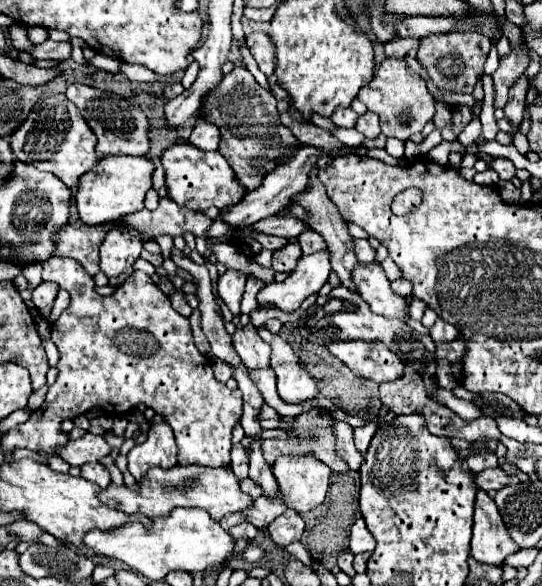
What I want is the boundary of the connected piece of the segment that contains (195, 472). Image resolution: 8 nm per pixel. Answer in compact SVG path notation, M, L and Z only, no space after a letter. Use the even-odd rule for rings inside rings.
M177 464L169 470L163 468L151 468L151 472L143 478L141 482L141 492L135 494L131 492L127 486L109 486L105 490L101 490L99 498L103 502L107 502L107 498L113 498L119 502L119 510L127 512L127 514L143 514L149 518L155 516L165 516L171 514L171 510L175 510L177 506L197 506L197 508L205 508L213 520L221 520L225 514L231 512L243 512L247 508L253 506L253 498L249 494L245 494L239 486L239 478L233 474L231 468L209 468L209 466L199 466L199 464L191 464L191 466L183 466Z

